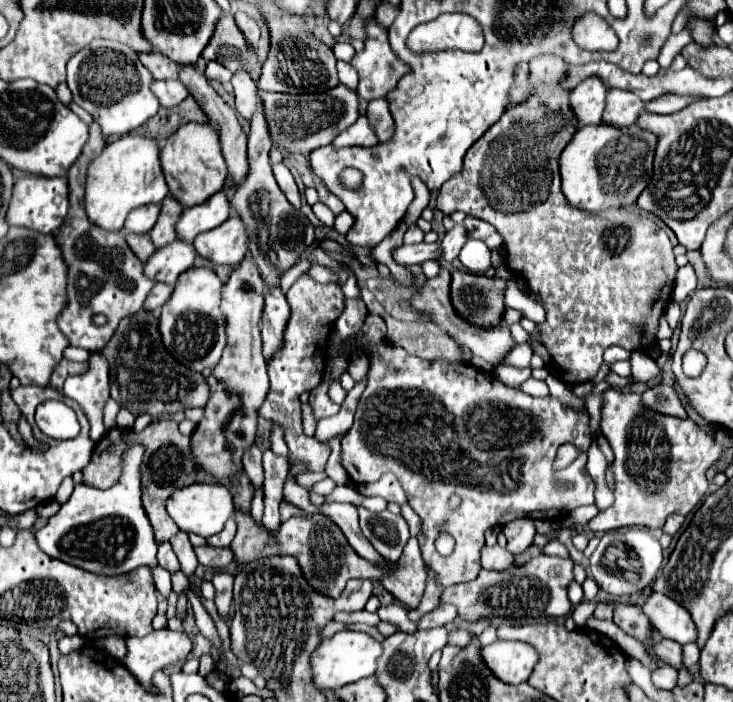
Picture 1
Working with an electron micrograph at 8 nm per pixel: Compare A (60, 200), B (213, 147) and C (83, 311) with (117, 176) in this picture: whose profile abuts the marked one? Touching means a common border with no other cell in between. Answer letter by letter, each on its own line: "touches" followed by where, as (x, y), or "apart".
A: apart
B: touches (162, 170)
C: touches (84, 193)

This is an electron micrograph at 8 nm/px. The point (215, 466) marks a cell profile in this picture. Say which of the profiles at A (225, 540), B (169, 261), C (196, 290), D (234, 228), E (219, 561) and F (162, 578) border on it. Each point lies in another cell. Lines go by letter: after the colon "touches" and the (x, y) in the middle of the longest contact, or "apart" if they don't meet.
A: apart
B: apart
C: touches (225, 326)
D: touches (241, 260)
E: apart
F: apart

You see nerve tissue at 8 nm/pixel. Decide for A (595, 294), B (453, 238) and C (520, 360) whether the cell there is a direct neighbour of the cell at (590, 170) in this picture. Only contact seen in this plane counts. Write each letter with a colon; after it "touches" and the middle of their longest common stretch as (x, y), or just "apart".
A: touches (563, 192)
B: apart
C: apart

